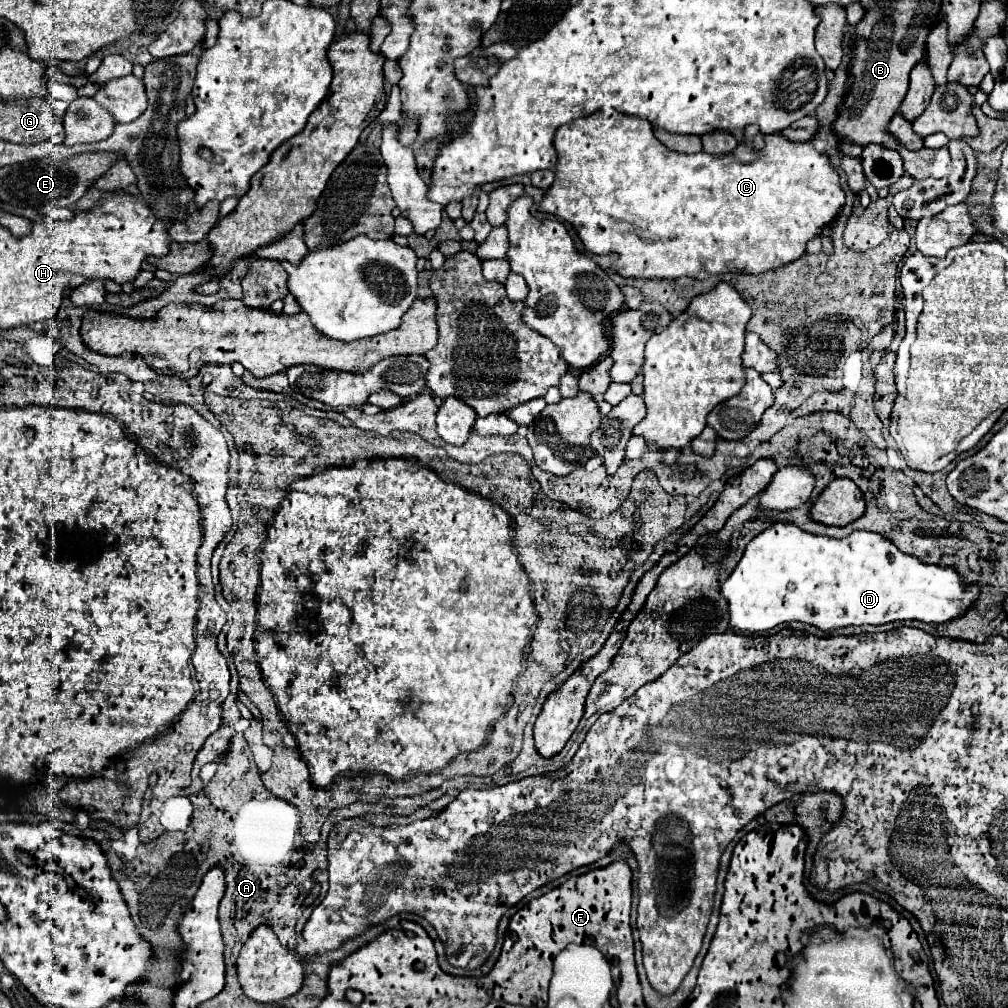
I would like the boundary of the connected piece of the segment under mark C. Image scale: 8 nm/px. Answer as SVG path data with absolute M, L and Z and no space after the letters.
M604 109L604 111L596 111L588 117L582 117L574 123L562 125L562 129L556 131L556 139L554 139L554 147L558 151L558 165L556 165L556 179L552 183L552 187L546 191L544 201L540 203L540 211L558 217L560 221L570 223L578 237L582 239L582 245L588 253L592 255L612 255L612 271L618 273L620 277L634 277L634 279L678 279L678 277L698 277L700 273L728 273L728 271L744 271L744 273L762 273L768 269L776 269L782 265L788 265L792 261L796 261L800 255L806 253L806 243L820 235L822 229L832 223L832 219L838 215L838 211L844 205L844 191L840 187L840 179L836 169L830 167L828 159L824 153L816 151L812 141L806 143L792 143L788 139L784 139L782 135L766 135L764 137L764 149L754 149L752 141L758 135L756 127L746 127L744 129L744 137L742 141L736 145L736 149L728 155L708 155L704 151L696 153L696 155L684 155L684 153L676 153L670 151L668 147L664 147L656 135L652 125L642 119L642 117L634 117L634 115L626 115L626 113L618 113L614 109Z

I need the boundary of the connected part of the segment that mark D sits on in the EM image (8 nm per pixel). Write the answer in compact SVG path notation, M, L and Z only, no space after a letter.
M774 523L746 545L736 569L720 583L720 595L728 601L730 629L754 633L792 621L818 627L820 631L836 631L856 625L884 625L904 619L946 623L962 615L978 599L978 589L962 589L962 579L952 567L942 569L938 565L924 565L918 559L904 555L892 541L878 533L854 531L844 539L832 539L806 533L792 523Z

